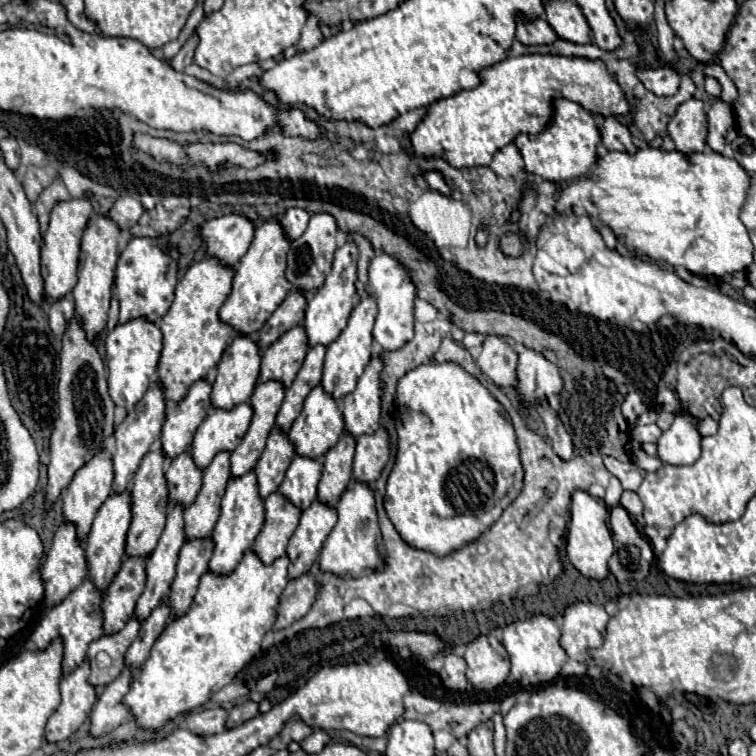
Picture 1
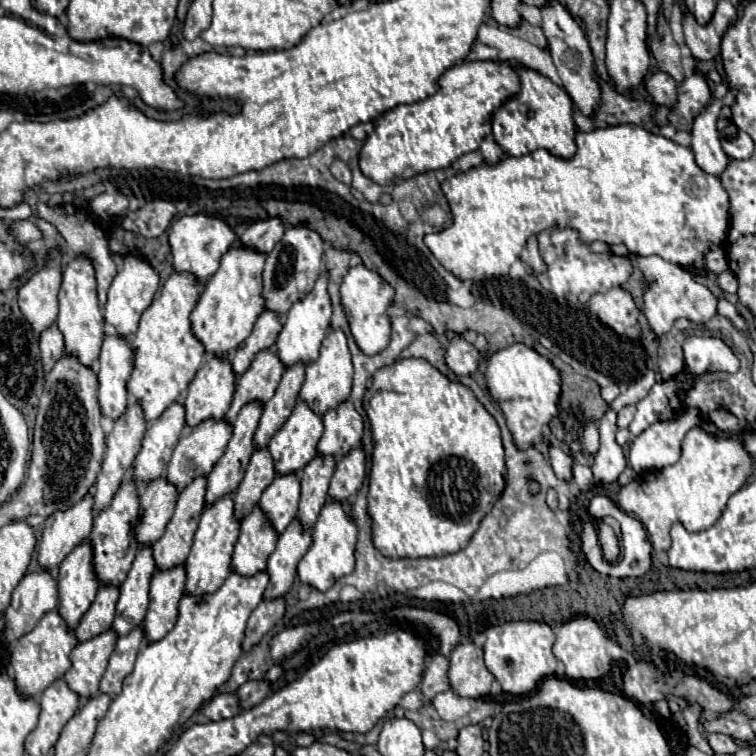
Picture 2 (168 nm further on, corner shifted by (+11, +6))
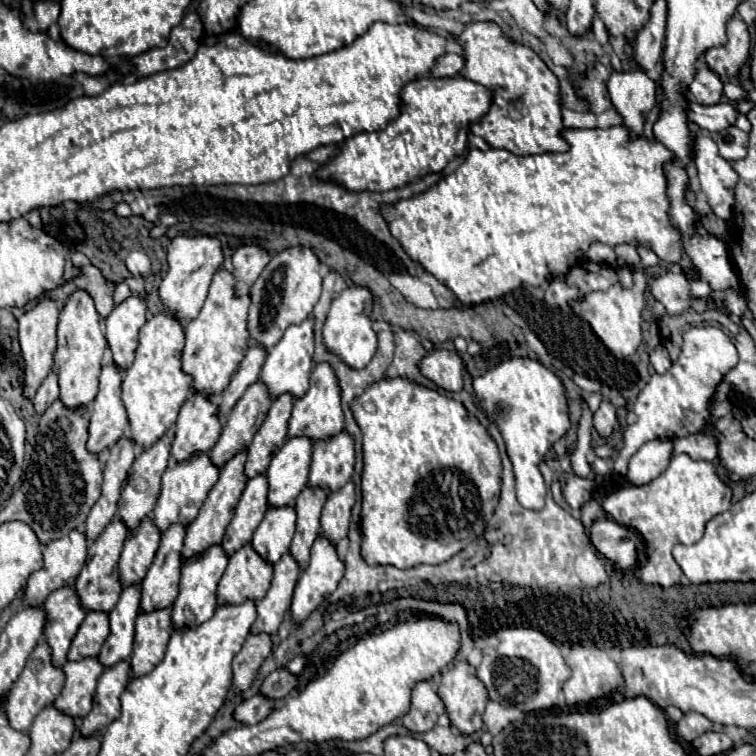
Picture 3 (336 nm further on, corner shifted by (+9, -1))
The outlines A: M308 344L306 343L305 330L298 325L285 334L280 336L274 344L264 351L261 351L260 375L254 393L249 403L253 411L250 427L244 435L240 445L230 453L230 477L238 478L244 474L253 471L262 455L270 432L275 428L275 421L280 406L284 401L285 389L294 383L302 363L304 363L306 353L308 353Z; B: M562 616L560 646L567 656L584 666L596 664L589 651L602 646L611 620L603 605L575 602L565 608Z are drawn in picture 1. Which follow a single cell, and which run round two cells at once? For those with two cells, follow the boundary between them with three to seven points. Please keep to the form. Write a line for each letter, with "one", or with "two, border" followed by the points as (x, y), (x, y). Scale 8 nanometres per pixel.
A: two, border (258, 383), (274, 380), (284, 389)
B: one

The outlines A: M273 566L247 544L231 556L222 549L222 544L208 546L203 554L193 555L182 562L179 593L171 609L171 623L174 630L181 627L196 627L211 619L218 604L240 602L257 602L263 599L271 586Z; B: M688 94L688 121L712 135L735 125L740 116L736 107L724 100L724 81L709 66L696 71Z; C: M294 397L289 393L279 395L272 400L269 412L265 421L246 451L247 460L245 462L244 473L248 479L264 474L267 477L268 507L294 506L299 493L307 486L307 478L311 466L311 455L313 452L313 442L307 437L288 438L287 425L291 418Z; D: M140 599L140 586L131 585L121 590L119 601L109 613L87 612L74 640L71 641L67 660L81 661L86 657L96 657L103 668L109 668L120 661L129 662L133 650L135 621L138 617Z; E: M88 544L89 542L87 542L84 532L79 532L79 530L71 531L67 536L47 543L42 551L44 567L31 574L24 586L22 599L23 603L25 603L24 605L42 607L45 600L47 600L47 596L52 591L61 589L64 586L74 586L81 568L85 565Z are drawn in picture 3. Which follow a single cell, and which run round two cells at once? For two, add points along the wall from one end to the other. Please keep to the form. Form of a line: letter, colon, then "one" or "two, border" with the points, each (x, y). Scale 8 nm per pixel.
A: two, border (229, 556), (215, 591), (218, 603)
B: two, border (689, 95), (701, 104), (715, 104), (723, 100)
C: two, border (288, 438), (272, 455), (264, 474)
D: two, border (108, 613), (109, 634), (96, 655), (97, 657)
E: one

